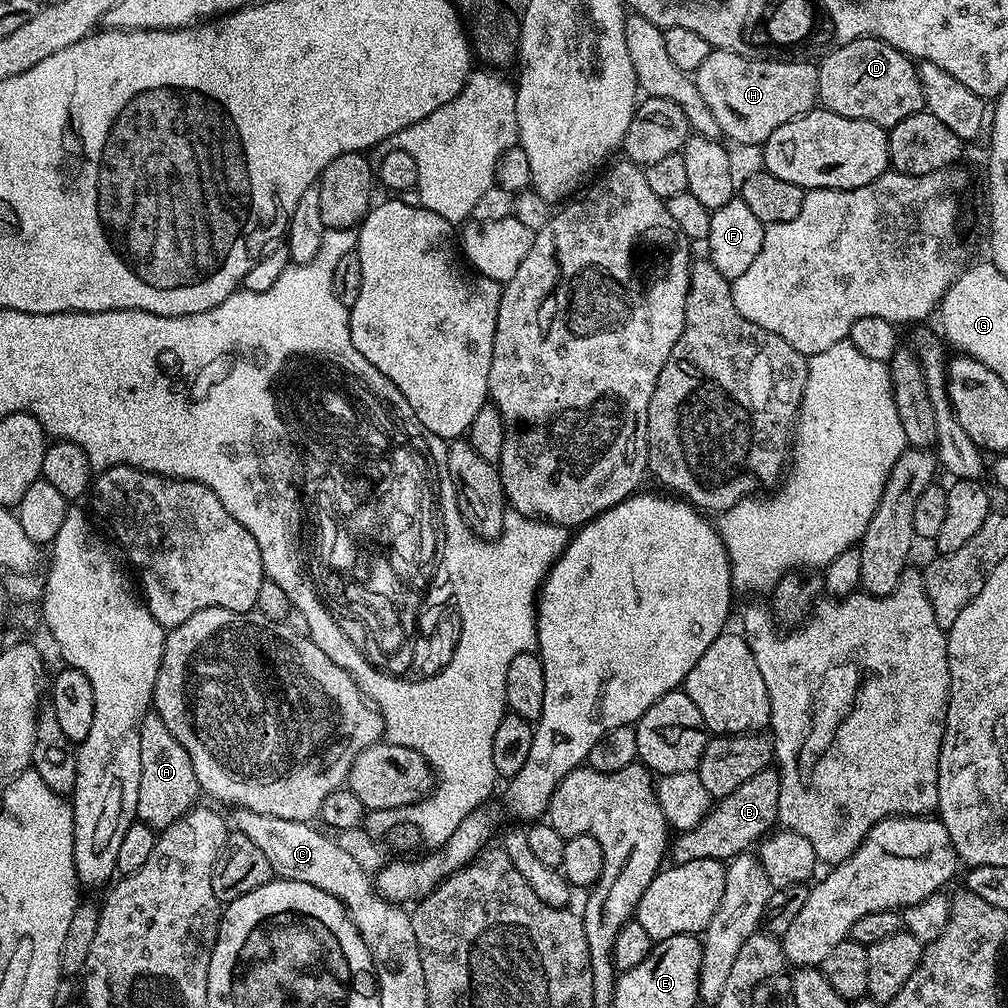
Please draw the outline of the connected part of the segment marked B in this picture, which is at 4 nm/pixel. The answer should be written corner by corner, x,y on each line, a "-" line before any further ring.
775,767
763,768
758,774
754,774
754,778
746,778
746,782
742,782
742,786
734,790
734,794
719,797
706,818
698,822
698,826
694,826
689,832
679,833
671,841
671,863
685,864
691,860
727,862
740,852
749,851
777,827
776,803
779,789
780,773

